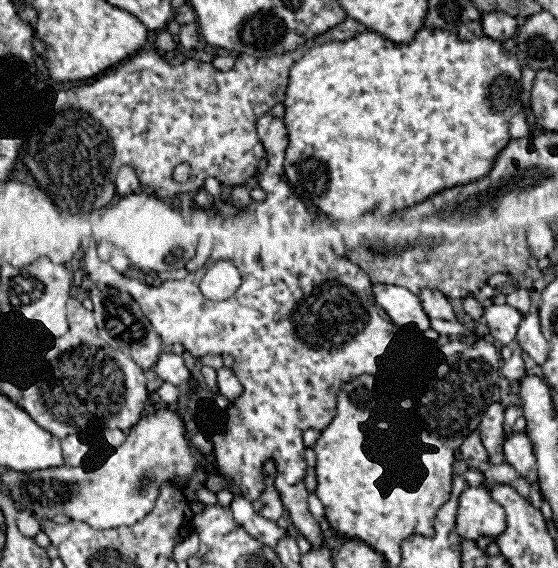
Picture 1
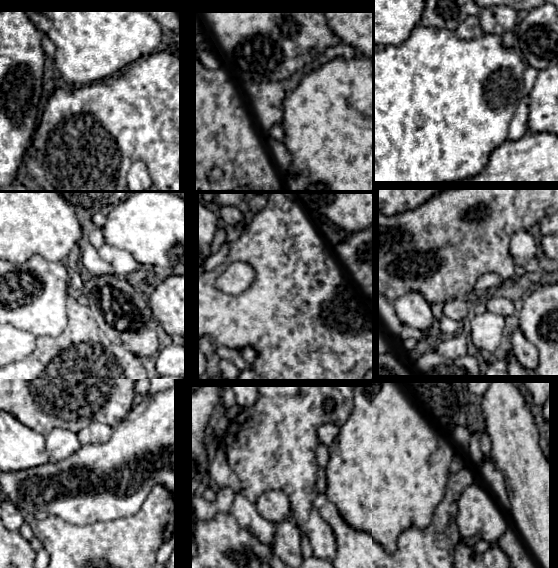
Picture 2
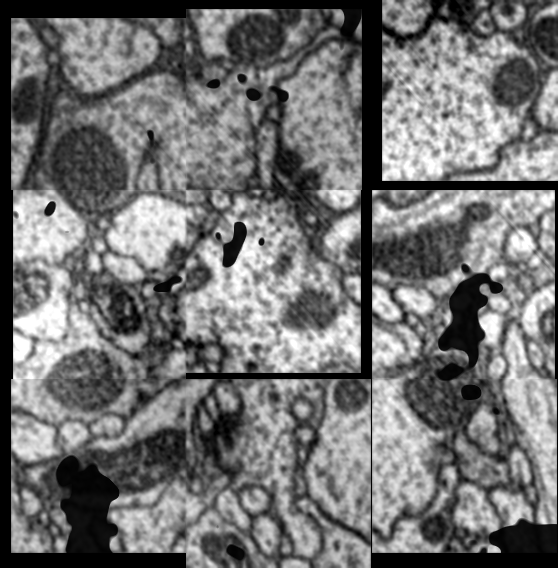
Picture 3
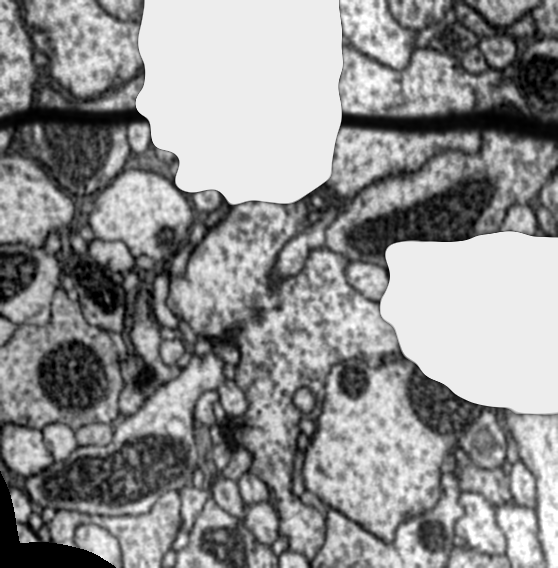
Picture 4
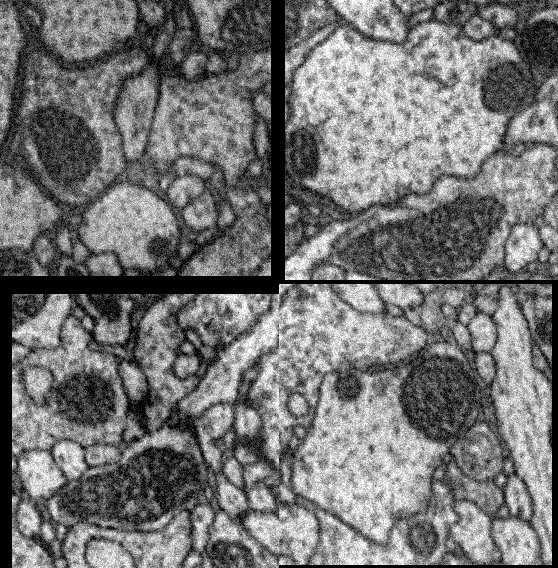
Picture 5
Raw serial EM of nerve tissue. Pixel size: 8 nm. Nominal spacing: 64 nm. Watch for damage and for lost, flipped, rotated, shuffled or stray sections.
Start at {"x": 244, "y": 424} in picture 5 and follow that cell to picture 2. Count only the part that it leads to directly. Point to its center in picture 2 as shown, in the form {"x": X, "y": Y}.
{"x": 247, "y": 393}

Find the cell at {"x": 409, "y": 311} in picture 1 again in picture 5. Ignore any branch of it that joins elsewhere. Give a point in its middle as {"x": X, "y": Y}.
{"x": 360, "y": 293}

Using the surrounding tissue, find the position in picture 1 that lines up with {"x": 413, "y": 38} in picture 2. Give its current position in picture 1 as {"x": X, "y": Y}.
{"x": 416, "y": 39}

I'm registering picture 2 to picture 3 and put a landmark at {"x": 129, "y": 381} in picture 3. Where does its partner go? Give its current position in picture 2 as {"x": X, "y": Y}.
{"x": 118, "y": 388}

